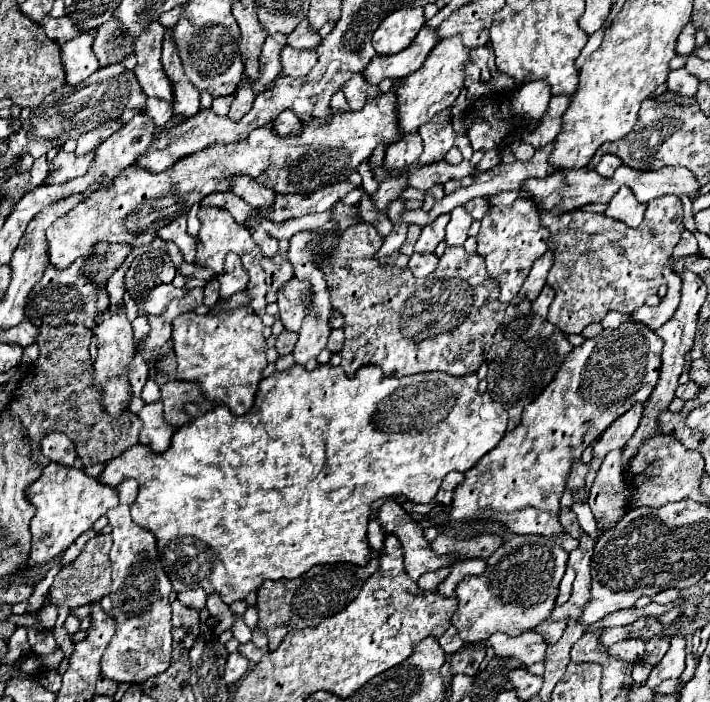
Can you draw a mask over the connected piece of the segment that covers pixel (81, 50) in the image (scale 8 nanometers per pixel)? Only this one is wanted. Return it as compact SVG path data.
M86 31L60 45L68 85L78 85L98 69L98 59L94 57L90 47L92 47L92 35Z

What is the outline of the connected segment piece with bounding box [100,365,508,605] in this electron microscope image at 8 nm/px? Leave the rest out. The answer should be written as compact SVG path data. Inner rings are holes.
M294 365L288 371L274 371L270 377L262 379L256 403L246 415L234 415L228 407L218 405L206 413L194 413L194 425L184 425L176 429L172 437L172 445L164 453L152 453L144 445L134 445L126 449L120 457L112 459L106 469L100 475L102 483L110 483L114 487L124 477L136 479L140 485L138 497L134 501L132 519L150 529L156 535L158 555L162 561L162 567L166 575L172 581L172 587L176 593L188 591L192 587L202 587L206 593L218 591L222 595L224 603L232 603L238 599L246 599L246 595L260 587L266 579L296 579L302 573L306 573L314 565L326 565L326 563L354 563L354 565L366 565L370 561L370 545L366 537L366 527L370 521L370 507L380 497L396 497L404 495L406 499L414 503L432 503L442 479L450 471L466 471L472 465L478 463L482 455L492 451L498 441L502 439L508 423L508 413L504 405L498 405L490 399L488 393L480 393L476 389L476 373L468 373L462 377L452 377L446 373L424 373L424 375L408 375L408 377L386 377L378 365L364 365L358 369L354 377L348 377L342 367L332 365L318 365L314 371L306 371L300 365ZM188 535L198 539L198 545L188 545Z

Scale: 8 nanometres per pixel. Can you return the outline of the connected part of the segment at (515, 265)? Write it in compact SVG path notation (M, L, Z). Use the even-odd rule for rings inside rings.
M516 199L510 207L490 207L490 211L480 221L480 233L478 233L478 255L484 257L488 275L494 283L500 287L498 301L508 303L516 297L522 281L526 279L526 273L530 271L530 265L546 253L546 239L548 229L542 227L538 219L538 207L530 199Z

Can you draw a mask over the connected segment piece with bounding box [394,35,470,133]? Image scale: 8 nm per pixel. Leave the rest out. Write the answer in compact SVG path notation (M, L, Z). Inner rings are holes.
M460 35L442 39L428 59L422 63L416 73L410 73L408 77L394 79L396 95L398 95L398 123L402 133L416 133L420 125L428 123L434 115L438 115L444 109L450 109L456 101L458 93L464 87L464 69L470 63L470 49L462 43Z

